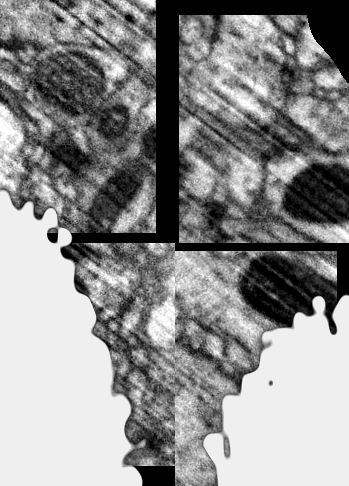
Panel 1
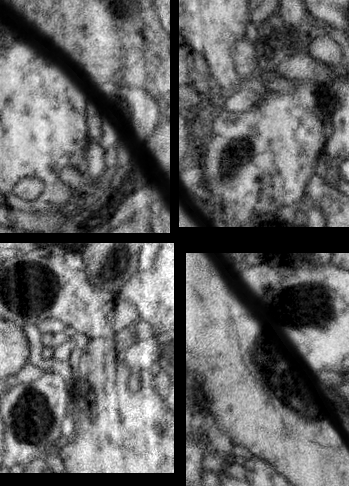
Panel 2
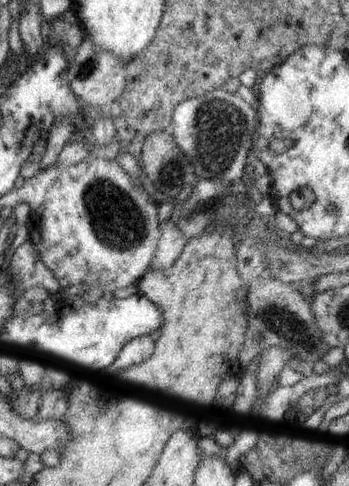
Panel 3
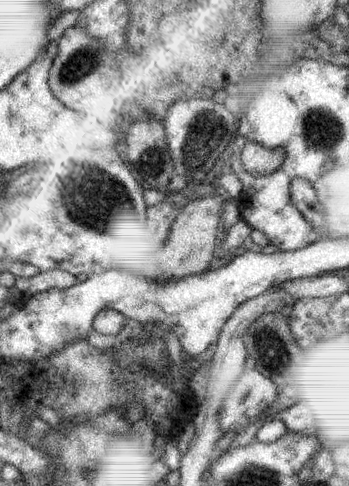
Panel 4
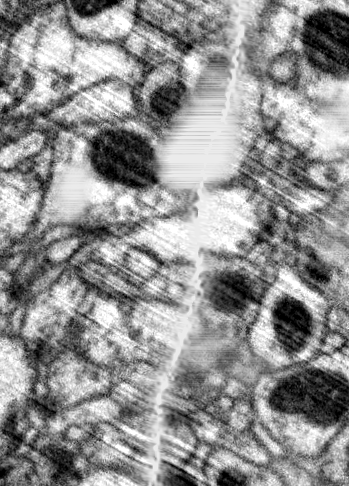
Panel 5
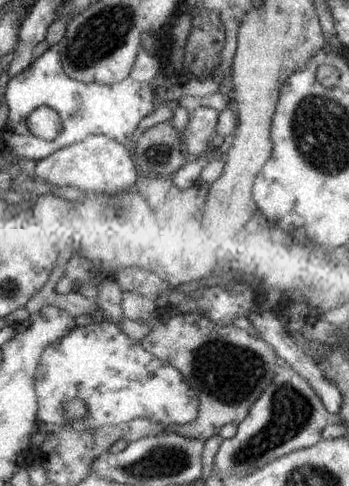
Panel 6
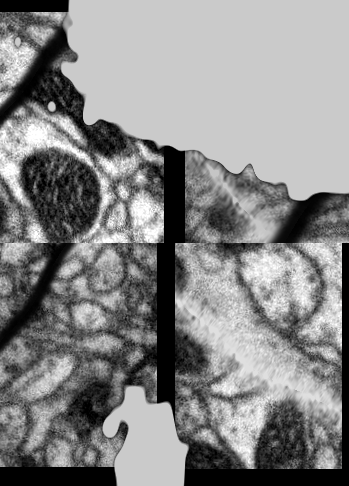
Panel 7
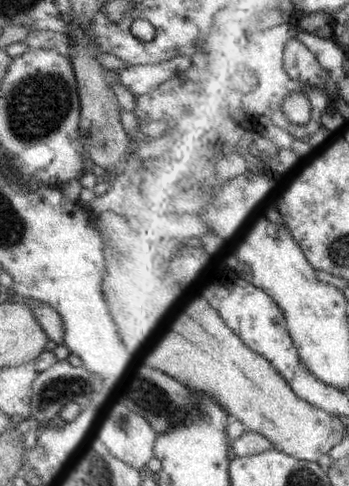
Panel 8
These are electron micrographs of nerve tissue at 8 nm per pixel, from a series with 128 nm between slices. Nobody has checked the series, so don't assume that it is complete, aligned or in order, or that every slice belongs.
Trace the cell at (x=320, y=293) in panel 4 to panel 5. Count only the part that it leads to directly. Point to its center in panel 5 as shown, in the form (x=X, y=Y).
(x=305, y=201)

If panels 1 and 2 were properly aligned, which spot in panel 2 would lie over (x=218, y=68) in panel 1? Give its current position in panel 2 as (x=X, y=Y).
(x=254, y=120)

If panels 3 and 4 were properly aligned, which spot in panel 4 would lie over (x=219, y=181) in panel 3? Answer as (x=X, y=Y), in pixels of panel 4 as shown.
(x=197, y=189)

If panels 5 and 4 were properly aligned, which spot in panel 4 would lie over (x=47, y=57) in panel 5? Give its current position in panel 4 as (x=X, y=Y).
(x=29, y=115)

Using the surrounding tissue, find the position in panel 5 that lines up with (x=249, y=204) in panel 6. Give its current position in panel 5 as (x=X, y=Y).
(x=263, y=122)

